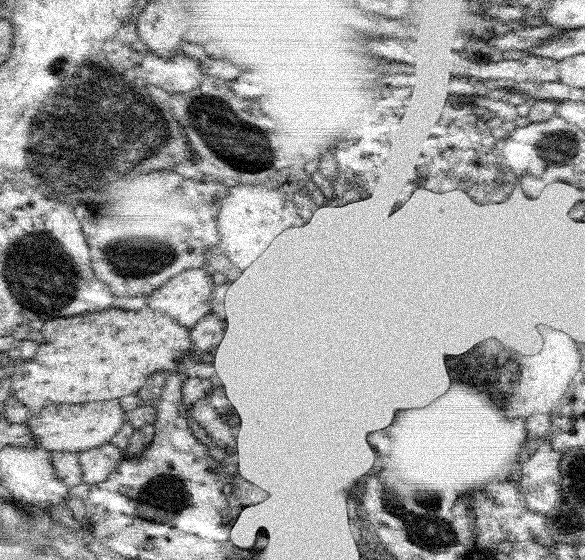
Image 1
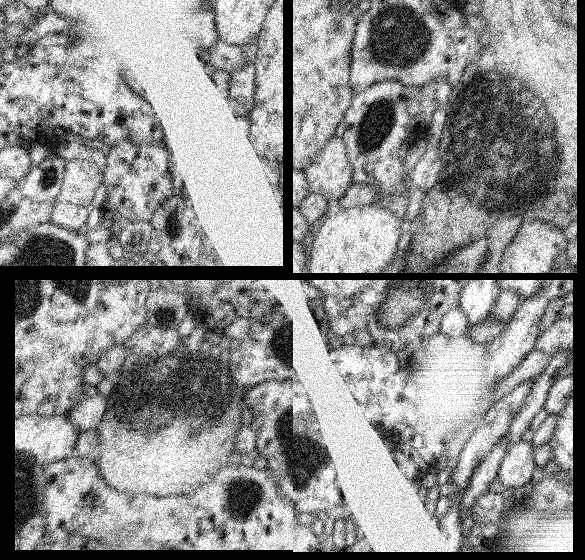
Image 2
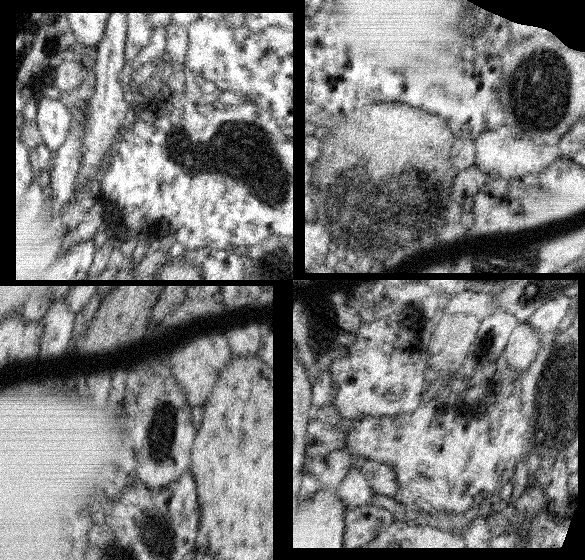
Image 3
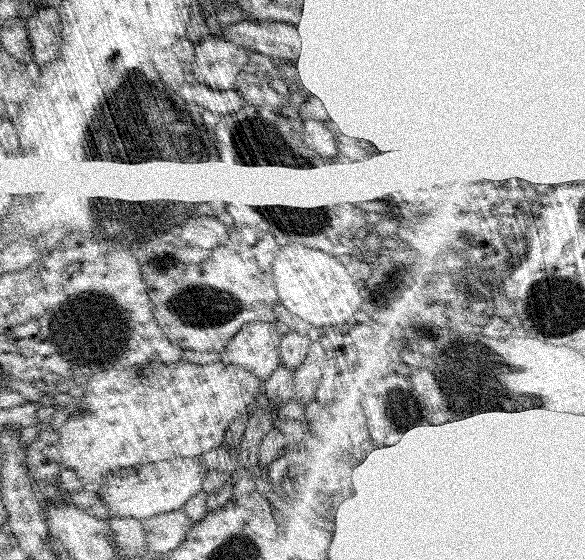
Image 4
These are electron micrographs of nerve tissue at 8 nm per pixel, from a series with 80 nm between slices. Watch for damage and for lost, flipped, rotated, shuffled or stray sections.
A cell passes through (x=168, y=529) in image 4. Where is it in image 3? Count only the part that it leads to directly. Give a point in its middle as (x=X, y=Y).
(x=354, y=490)

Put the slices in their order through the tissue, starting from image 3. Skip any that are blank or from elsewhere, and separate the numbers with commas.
3, 2, 1, 4

